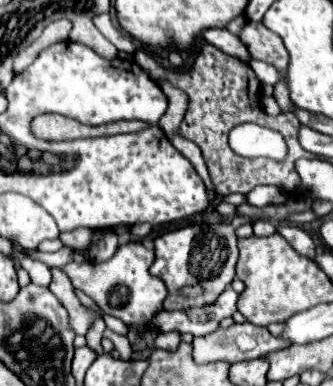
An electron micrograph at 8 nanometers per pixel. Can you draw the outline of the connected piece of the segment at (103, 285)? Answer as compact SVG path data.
M130 241L118 247L116 255L104 263L68 263L62 271L70 277L74 289L82 289L88 297L92 297L104 313L122 319L126 325L146 327L146 323L162 311L162 301L168 295L164 281L150 275L148 269L152 263L154 251L146 249L138 241Z

